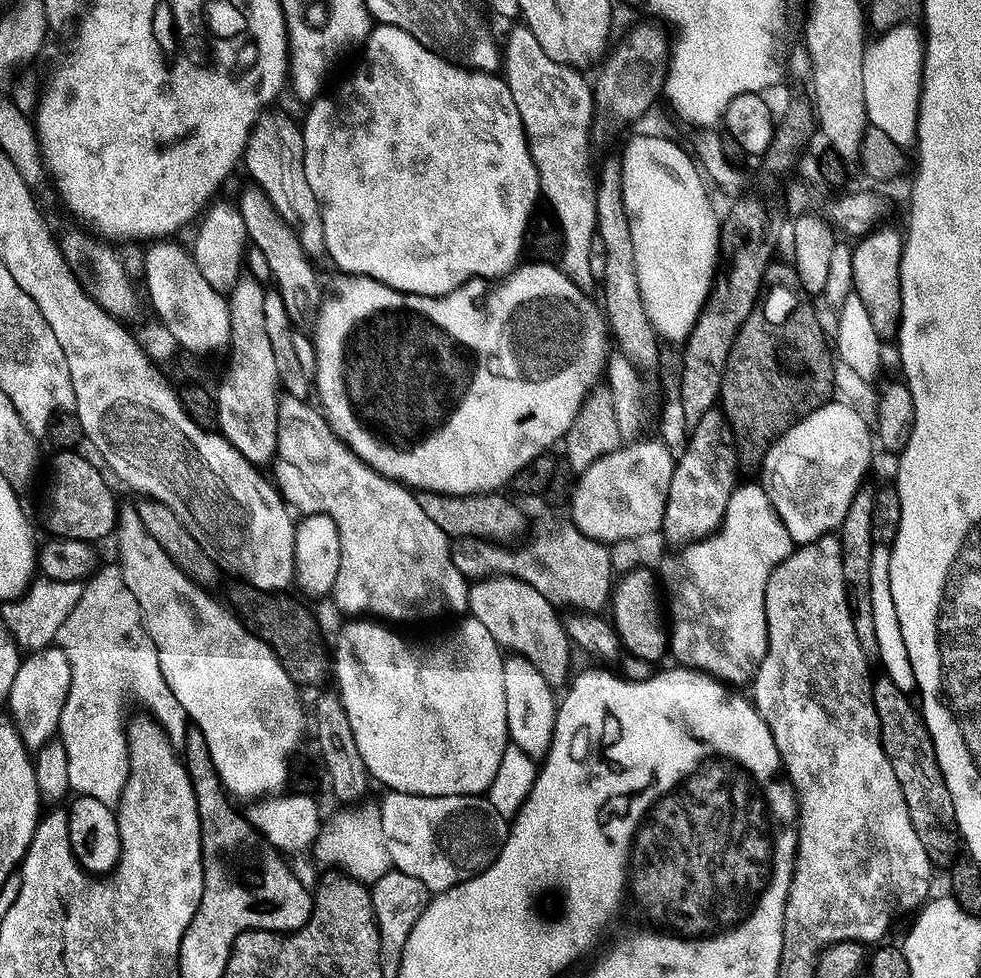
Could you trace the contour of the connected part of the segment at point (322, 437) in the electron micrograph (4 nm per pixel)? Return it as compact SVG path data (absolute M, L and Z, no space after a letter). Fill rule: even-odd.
M281 395L278 402L278 442L276 443L276 454L274 457L274 484L281 496L297 513L311 514L313 512L325 512L330 518L334 518L334 526L338 528L338 542L340 543L340 557L338 558L338 578L334 582L330 593L331 599L336 599L336 604L347 615L352 618L379 618L384 622L392 620L424 620L427 616L440 616L443 612L468 612L468 590L469 581L454 566L452 561L452 540L442 530L438 530L438 525L422 511L422 506L418 506L416 501L417 493L409 490L403 484L397 484L394 480L386 479L382 474L378 474L368 464L363 464L358 457L353 454L345 444L334 434L334 430L329 426L328 420L324 417L323 411L319 407L311 408L307 399L300 399L291 395Z

